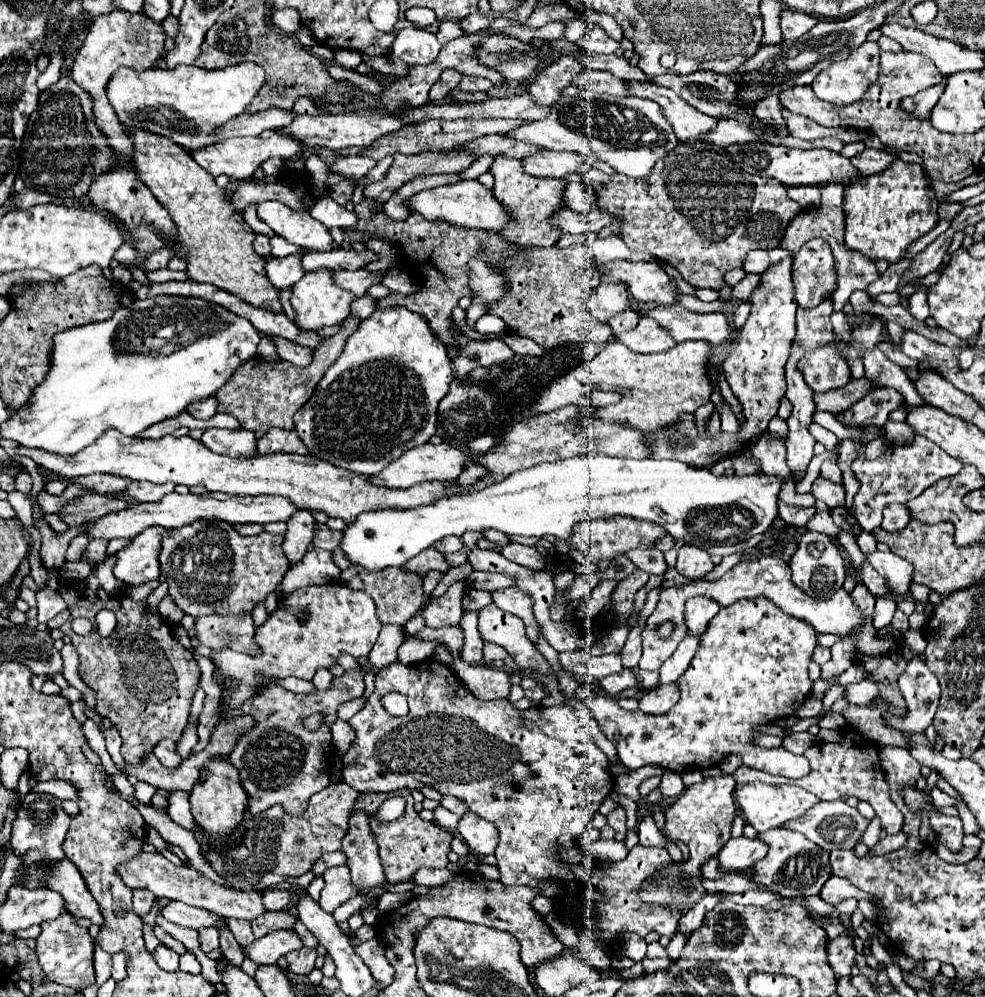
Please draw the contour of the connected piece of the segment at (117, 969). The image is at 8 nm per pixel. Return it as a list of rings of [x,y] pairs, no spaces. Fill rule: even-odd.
[[[114,953],[112,955],[112,979],[122,981],[126,977],[126,965],[128,965],[128,953]]]

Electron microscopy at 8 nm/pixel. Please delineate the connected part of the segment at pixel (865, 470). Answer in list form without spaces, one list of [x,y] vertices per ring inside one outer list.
[[[916,435],[914,443],[910,447],[894,447],[890,445],[888,451],[874,459],[874,461],[862,461],[852,465],[852,473],[860,481],[860,491],[854,497],[854,515],[862,529],[872,531],[882,523],[882,509],[890,503],[906,503],[912,497],[920,495],[924,489],[934,485],[938,479],[956,475],[964,463],[952,455],[948,455],[944,449],[940,449],[936,443],[928,441],[926,437]]]

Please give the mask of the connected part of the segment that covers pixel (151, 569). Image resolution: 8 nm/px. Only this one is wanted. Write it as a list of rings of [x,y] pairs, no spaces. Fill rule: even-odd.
[[[148,527],[136,539],[132,539],[130,547],[120,549],[116,553],[116,567],[114,575],[122,583],[140,585],[158,579],[160,575],[160,549],[162,549],[162,535],[166,533],[164,527]]]

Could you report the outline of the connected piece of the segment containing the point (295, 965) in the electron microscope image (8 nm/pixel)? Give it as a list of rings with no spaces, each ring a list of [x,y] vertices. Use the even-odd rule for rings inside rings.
[[[302,947],[298,951],[292,951],[292,953],[286,953],[284,955],[286,961],[288,961],[288,969],[296,975],[306,975],[314,969],[314,961],[316,961],[316,949],[312,947]]]

